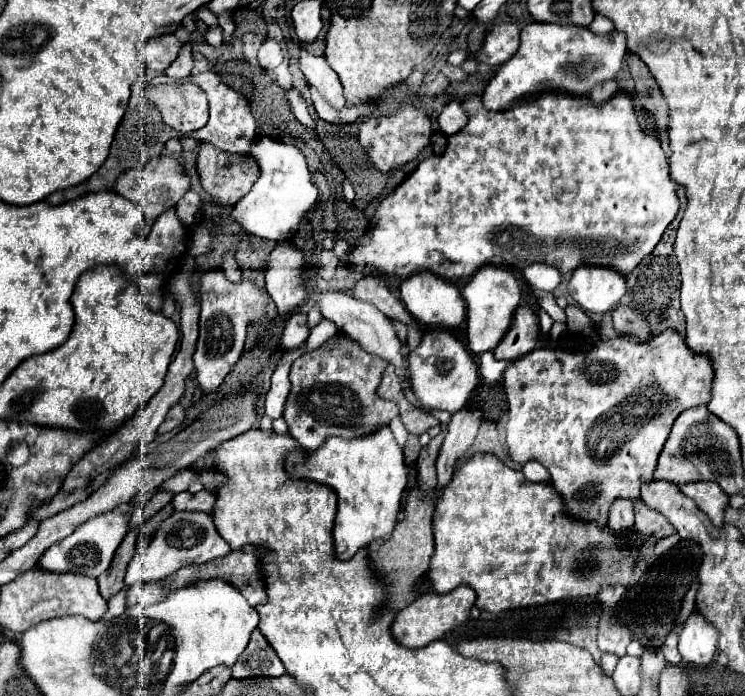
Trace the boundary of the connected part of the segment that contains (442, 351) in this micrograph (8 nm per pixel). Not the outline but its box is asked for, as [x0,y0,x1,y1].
[408,329,478,415]

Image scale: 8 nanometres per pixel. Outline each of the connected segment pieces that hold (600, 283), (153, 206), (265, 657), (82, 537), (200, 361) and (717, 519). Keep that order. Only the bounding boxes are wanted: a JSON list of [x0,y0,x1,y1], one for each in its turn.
[[566,265,626,313],[114,157,190,223],[232,629,284,677],[38,503,136,577],[194,271,268,393],[680,481,728,529]]

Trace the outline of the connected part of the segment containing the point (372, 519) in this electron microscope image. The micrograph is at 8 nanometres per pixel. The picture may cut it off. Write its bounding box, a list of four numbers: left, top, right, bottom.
[286,425,406,559]

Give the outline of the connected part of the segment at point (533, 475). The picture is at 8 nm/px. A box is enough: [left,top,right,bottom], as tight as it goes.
[522,461,550,481]

